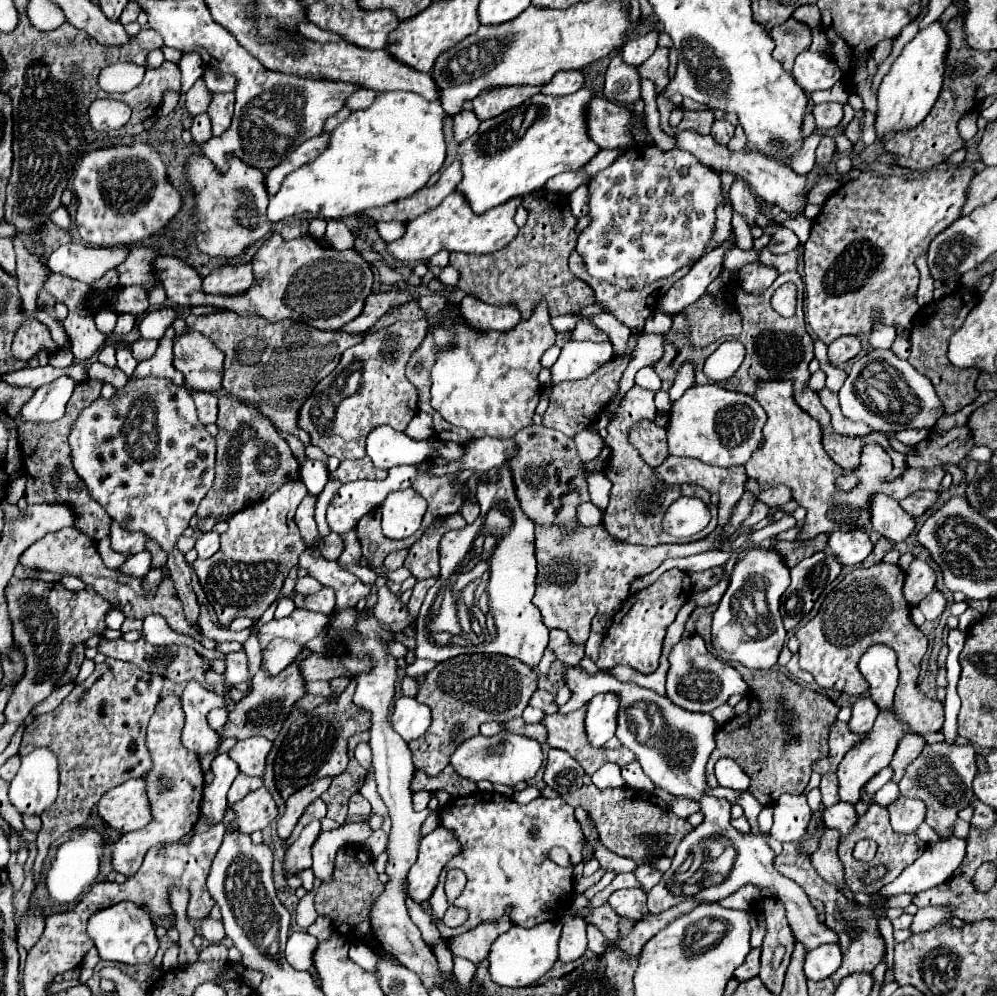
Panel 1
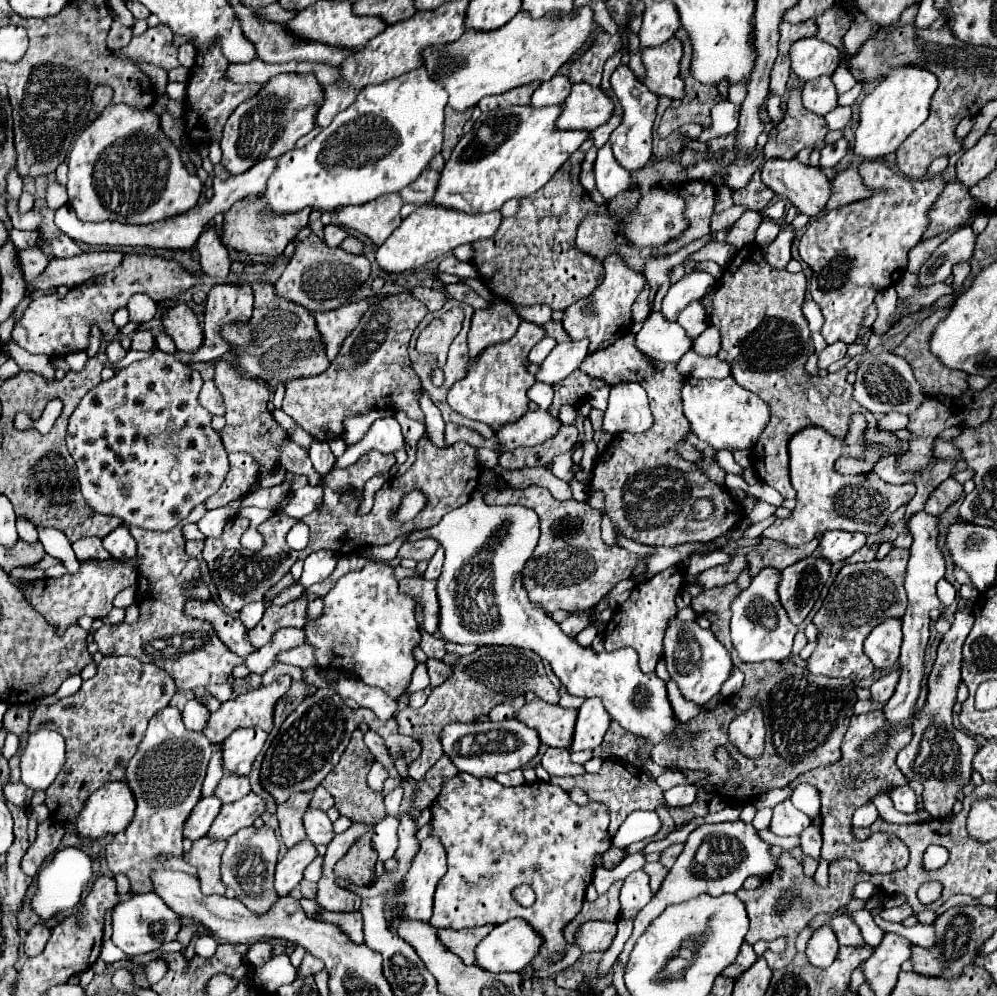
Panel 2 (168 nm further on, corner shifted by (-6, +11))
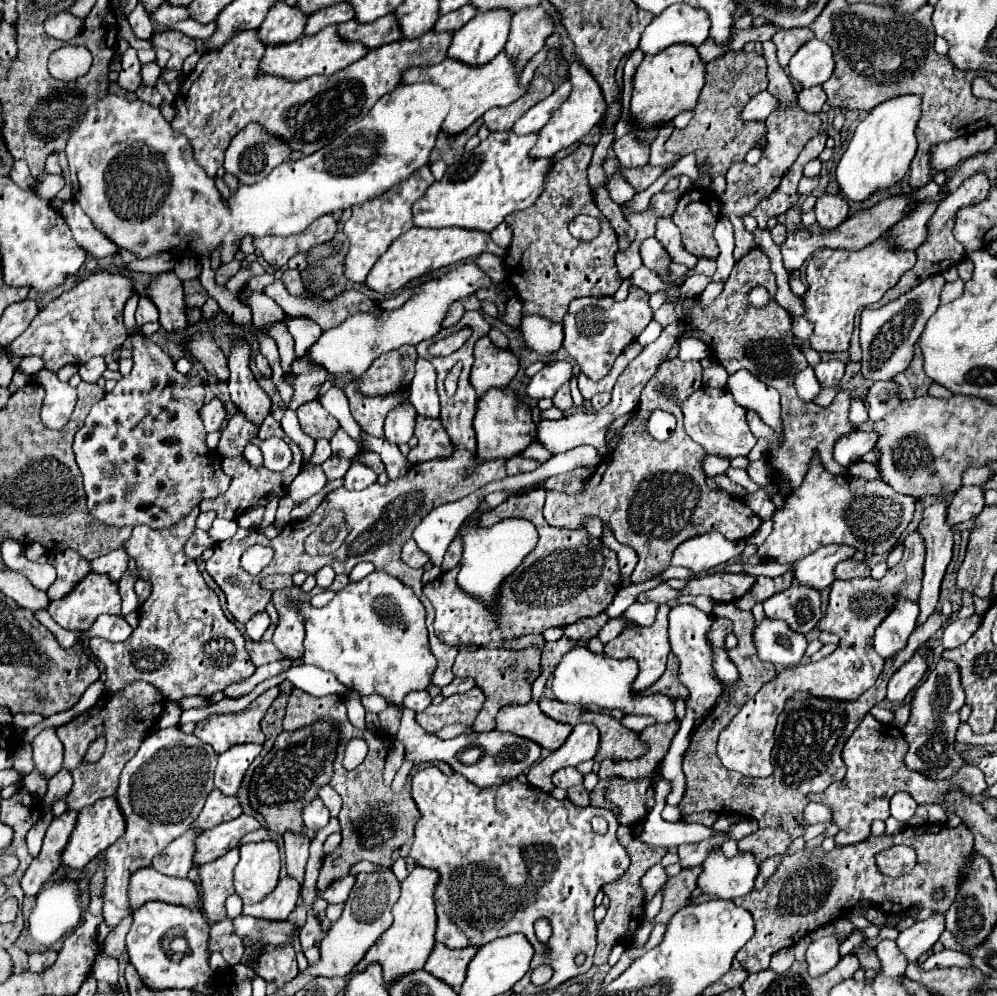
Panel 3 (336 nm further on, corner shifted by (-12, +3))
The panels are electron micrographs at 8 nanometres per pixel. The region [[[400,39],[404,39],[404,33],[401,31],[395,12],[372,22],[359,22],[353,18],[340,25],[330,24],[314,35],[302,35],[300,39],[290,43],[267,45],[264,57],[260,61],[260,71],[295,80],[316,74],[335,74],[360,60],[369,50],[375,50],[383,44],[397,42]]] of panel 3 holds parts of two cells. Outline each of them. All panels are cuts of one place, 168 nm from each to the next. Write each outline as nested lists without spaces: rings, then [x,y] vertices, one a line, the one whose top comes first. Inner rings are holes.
[[[395,12],[372,22],[359,22],[354,18],[344,21],[339,25],[339,33],[344,40],[360,42],[369,50],[404,39]]]
[[[330,24],[314,35],[302,35],[300,39],[290,43],[267,45],[264,57],[260,61],[260,71],[295,80],[316,74],[330,75],[360,60],[368,51],[369,49],[360,42],[344,40],[339,33],[339,25]]]

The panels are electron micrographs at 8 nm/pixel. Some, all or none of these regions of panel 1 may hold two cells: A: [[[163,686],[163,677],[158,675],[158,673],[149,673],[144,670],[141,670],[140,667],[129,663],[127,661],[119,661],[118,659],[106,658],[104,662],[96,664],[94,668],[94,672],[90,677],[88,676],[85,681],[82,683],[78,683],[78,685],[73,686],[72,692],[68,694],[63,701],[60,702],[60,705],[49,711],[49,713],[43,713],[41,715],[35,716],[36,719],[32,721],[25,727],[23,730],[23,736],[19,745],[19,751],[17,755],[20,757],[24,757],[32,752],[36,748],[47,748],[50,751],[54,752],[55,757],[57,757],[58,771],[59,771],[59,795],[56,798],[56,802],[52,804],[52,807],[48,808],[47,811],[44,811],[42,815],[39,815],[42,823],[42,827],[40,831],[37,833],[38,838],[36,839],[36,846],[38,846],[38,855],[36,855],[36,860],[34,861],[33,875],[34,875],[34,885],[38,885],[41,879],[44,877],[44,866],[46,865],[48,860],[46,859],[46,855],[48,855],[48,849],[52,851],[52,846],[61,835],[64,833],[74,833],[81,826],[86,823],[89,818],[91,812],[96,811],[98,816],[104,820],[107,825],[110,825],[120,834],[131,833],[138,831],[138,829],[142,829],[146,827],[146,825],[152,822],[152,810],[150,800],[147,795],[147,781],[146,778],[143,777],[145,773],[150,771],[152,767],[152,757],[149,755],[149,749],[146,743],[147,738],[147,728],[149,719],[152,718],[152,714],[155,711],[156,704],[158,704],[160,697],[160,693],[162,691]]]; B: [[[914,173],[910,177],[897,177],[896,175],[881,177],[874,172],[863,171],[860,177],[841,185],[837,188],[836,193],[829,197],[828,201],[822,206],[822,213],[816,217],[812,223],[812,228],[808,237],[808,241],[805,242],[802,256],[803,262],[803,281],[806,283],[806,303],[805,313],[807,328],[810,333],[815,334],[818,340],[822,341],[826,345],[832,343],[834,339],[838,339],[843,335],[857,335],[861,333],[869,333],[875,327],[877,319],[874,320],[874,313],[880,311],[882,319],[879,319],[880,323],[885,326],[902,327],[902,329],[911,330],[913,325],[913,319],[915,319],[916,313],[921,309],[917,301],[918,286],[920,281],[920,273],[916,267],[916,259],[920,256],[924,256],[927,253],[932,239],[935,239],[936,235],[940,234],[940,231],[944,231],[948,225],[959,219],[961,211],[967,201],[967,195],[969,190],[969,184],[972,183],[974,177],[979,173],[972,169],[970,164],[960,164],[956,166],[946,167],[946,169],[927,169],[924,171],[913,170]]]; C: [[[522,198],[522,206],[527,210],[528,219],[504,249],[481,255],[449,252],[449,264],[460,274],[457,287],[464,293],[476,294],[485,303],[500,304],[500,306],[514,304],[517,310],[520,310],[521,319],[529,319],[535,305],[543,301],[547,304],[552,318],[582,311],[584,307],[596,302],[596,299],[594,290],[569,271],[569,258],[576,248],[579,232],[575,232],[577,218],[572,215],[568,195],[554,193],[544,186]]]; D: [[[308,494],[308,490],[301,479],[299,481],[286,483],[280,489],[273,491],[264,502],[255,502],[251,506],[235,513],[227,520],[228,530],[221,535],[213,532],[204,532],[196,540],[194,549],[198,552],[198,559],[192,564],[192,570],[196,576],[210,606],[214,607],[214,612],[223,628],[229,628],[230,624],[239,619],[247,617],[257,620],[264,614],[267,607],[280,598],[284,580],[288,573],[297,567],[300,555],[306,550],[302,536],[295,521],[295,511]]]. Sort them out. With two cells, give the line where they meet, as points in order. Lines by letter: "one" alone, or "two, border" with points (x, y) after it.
A: two, border (142, 776), (128, 778), (110, 788), (97, 801), (95, 810)
B: one
C: one
D: two, border (220, 535), (217, 551), (208, 558), (198, 559)

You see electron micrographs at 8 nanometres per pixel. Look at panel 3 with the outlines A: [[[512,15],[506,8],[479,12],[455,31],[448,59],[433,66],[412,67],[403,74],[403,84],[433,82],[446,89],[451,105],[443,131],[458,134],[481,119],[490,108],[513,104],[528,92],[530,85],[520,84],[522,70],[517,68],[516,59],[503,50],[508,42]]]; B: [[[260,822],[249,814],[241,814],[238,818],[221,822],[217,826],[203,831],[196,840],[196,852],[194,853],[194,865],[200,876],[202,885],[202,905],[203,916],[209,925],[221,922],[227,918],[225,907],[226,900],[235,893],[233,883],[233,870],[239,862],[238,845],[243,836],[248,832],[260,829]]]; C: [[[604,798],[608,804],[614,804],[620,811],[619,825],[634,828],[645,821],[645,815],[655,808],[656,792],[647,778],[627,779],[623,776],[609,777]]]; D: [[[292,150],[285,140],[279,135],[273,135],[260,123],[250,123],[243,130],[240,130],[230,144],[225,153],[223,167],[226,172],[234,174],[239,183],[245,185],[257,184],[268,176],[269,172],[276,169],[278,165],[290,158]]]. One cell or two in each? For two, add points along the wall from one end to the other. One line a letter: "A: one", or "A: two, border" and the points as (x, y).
A: two, border (502, 50), (490, 61), (479, 65), (471, 65), (452, 57), (448, 58)
B: two, border (237, 847), (232, 847), (216, 859), (196, 866)
C: one
D: one

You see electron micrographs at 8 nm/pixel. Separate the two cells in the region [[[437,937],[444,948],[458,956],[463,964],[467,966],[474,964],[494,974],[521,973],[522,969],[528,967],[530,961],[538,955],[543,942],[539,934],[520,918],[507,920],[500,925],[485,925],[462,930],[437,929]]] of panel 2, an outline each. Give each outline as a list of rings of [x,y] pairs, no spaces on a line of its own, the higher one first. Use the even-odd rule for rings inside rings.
[[[520,918],[507,920],[507,922],[500,925],[495,925],[488,936],[485,936],[478,944],[475,950],[474,965],[494,974],[502,972],[521,973],[522,969],[528,967],[530,961],[538,955],[542,942],[539,934],[534,932],[524,920]]]
[[[485,925],[462,930],[452,930],[451,928],[437,929],[437,937],[440,943],[449,952],[454,953],[462,960],[463,964],[470,966],[475,961],[475,950],[478,944],[488,936],[488,933],[495,928],[495,925]]]

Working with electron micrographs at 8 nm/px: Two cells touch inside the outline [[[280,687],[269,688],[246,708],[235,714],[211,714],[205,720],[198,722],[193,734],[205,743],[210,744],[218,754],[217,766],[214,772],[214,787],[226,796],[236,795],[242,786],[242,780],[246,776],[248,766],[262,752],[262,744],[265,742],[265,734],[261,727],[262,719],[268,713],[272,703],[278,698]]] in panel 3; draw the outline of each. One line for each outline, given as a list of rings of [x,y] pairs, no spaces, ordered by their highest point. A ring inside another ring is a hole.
[[[279,686],[269,688],[263,694],[259,694],[240,712],[235,712],[235,714],[211,714],[208,718],[196,724],[193,734],[205,743],[210,744],[218,755],[223,754],[235,744],[255,743],[262,745],[265,742],[265,734],[261,727],[262,719],[264,719],[279,694]]]
[[[255,743],[235,744],[217,757],[214,787],[226,796],[236,795],[242,786],[248,766],[262,752],[262,745]]]

